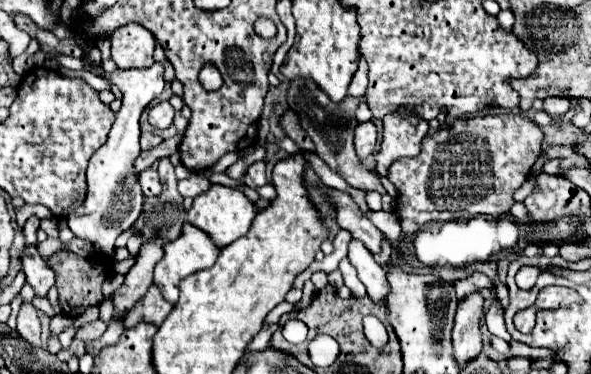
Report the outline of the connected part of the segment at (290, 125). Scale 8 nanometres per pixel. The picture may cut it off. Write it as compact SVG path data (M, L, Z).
M288 111L284 117L282 117L282 127L286 131L286 135L290 139L294 139L300 147L304 147L306 151L314 151L314 143L312 139L306 135L306 131L302 131L300 123L298 123L298 115L294 115L294 111Z

